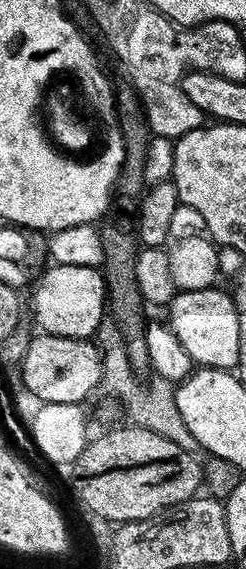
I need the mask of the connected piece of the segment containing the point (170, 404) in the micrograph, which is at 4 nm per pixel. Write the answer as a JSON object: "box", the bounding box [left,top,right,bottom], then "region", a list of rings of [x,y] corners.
{"box":[94,315,203,456],"region":[[[105,315],[94,334],[94,341],[99,352],[102,353],[102,375],[99,383],[99,394],[116,399],[121,407],[124,419],[123,424],[130,428],[144,428],[150,432],[160,433],[161,436],[173,441],[180,449],[184,449],[189,455],[199,456],[203,450],[202,446],[188,430],[188,425],[176,406],[175,384],[168,381],[166,377],[151,374],[146,385],[136,385],[137,376],[133,373],[127,361],[127,347],[120,333],[115,319]]]}

